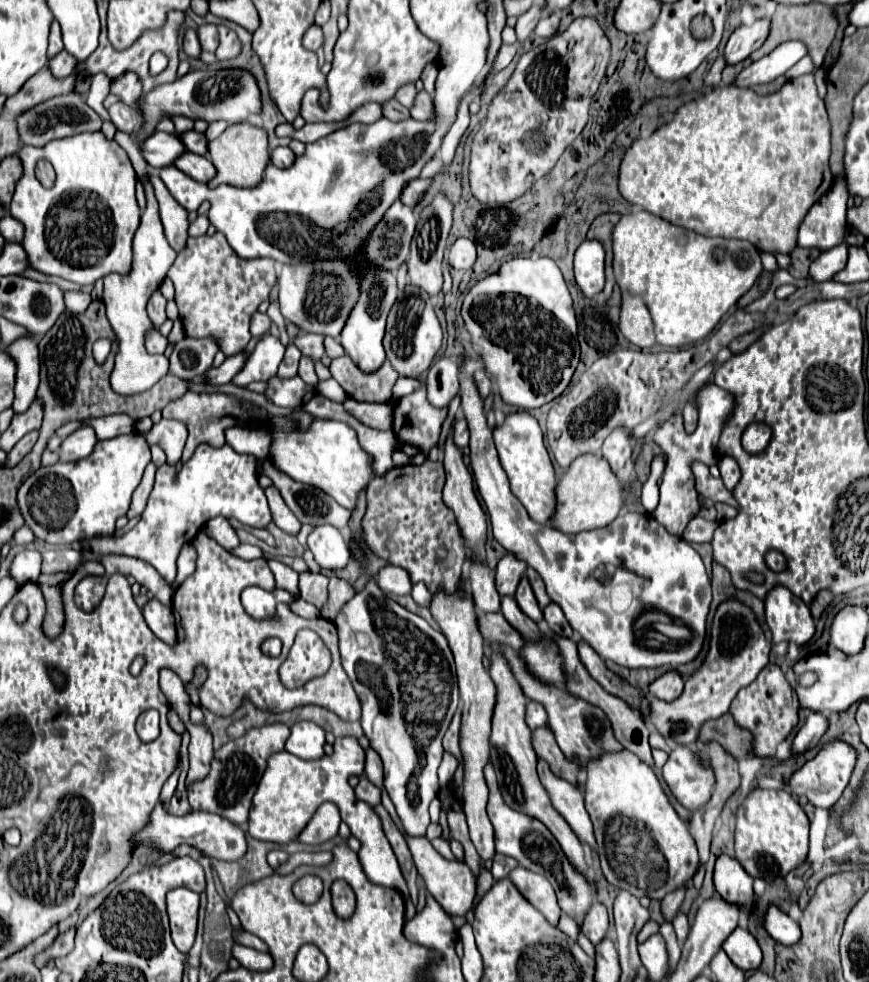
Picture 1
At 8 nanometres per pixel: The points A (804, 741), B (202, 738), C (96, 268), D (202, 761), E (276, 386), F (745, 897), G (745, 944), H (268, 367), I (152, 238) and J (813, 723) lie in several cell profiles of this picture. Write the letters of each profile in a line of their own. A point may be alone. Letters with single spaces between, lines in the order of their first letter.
A J
B D
C
E
F
G
H
I

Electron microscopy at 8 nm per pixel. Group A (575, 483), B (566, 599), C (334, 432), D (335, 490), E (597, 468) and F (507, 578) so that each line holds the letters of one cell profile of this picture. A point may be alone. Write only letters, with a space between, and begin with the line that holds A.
A E
B
C D
F

